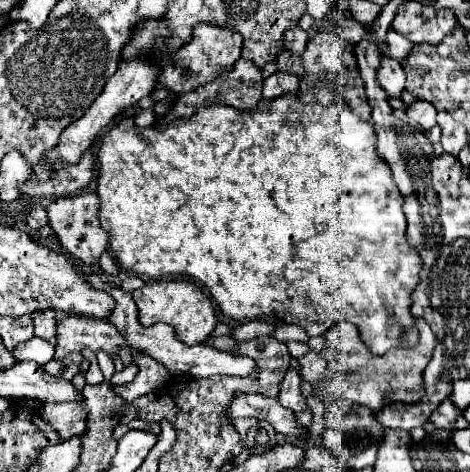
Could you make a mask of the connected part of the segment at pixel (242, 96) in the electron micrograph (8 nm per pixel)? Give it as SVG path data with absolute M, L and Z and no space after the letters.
M239 57L231 71L225 71L225 73L217 75L211 83L207 83L203 87L197 87L191 93L177 95L173 109L159 123L171 121L171 119L177 119L177 117L191 117L191 115L195 115L199 111L199 107L207 107L207 105L213 105L213 103L225 103L225 105L231 105L231 107L237 107L237 109L243 109L243 111L255 109L259 99L261 99L261 87L263 87L261 69L255 67L253 61Z

